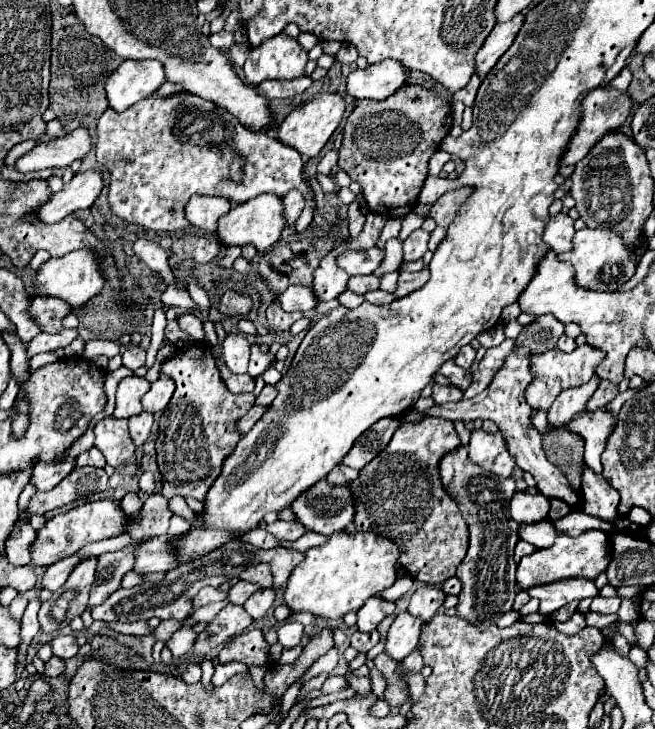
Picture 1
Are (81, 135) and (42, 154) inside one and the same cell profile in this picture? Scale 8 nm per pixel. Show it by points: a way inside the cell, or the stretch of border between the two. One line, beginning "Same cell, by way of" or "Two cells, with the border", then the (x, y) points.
Same cell, by way of (62, 151)

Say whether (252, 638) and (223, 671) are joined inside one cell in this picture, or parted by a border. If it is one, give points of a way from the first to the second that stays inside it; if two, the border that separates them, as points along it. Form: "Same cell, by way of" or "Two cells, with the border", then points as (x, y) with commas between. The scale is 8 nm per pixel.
Two cells, with the border (219, 663), (241, 662), (247, 664), (248, 666)

